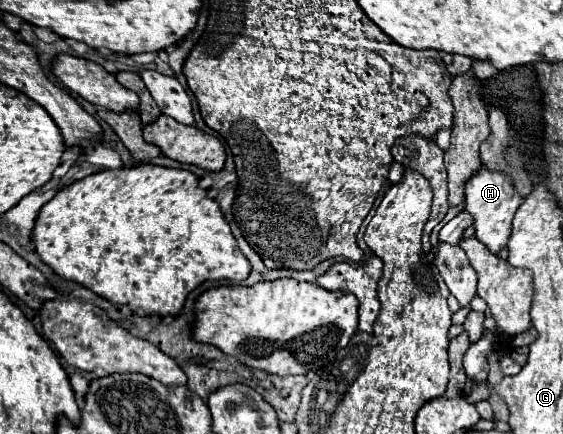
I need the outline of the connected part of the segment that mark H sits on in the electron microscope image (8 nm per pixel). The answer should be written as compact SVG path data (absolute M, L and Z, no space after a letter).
M481 167L473 179L465 183L465 211L475 217L475 237L489 247L491 253L499 253L503 247L507 247L509 233L511 233L511 221L515 211L521 205L521 197L515 191L513 179L501 171L491 171L487 167Z

